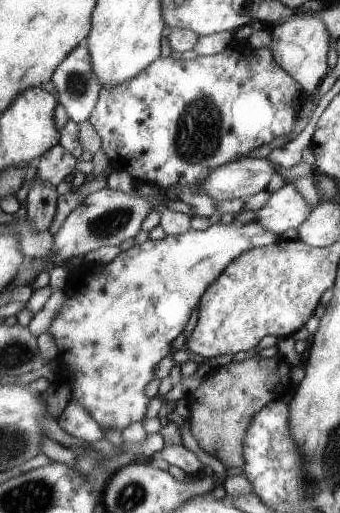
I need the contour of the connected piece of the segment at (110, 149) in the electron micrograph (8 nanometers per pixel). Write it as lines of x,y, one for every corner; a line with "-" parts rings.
232,41
222,52
215,55
199,55
190,60
159,57
159,60
154,60
153,64
141,71
135,78
124,83
102,87
101,94
98,96
98,104
91,113
89,122
93,124
101,137
102,148
110,158
113,169
126,170
132,178
143,180
144,183
152,183
159,189
178,189
178,198
185,204
189,204
193,216
199,215
209,218
213,213
216,213
216,204
219,202
203,191
195,191
196,185
199,185
217,167
236,161
241,157
247,157
247,154
253,152
255,148
259,148
263,144
270,144
277,136
285,136
287,132
291,132
295,126
295,120
297,120
297,110
299,110
301,102
305,102
306,94
301,85
277,64
274,54
269,48
256,50
247,41

